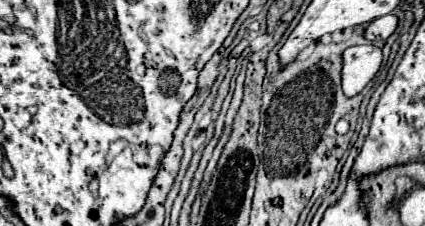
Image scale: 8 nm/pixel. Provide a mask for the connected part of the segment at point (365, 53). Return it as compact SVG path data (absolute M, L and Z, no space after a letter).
M353 46L347 48L343 58L343 92L347 98L353 98L361 92L361 86L367 86L377 70L381 68L381 50L377 46Z

